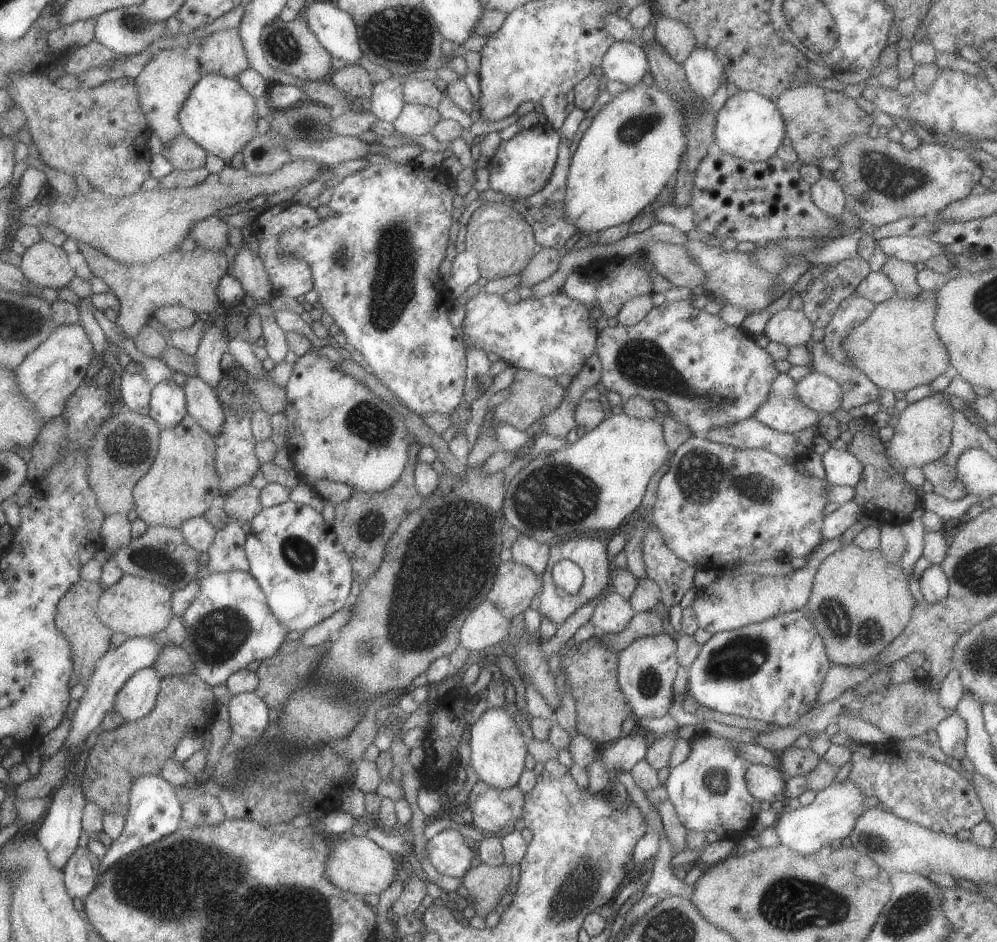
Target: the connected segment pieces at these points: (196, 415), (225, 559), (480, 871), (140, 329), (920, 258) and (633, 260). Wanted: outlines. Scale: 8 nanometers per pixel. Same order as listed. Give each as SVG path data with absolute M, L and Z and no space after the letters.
M197 376L187 377L181 388L186 396L188 415L212 437L218 435L225 415L214 388Z
M229 517L222 529L217 529L213 542L206 553L209 556L207 565L210 572L247 571L248 560L244 551L246 539L238 520Z
M503 862L490 867L479 863L461 877L461 891L469 902L475 903L475 914L482 919L494 910L503 894L511 887L509 867Z
M77 242L78 252L84 256L93 276L101 278L110 291L118 298L120 307L116 326L125 338L134 339L147 332L147 318L163 305L188 308L197 316L217 313L220 317L229 316L232 312L223 307L217 297L217 283L227 274L227 262L221 253L211 252L195 247L191 252L175 249L161 255L147 264L125 264L109 258L91 245Z
M896 236L896 237L883 237L883 238L873 238L875 246L881 249L881 252L886 257L895 257L906 263L918 263L925 262L929 257L934 257L937 255L945 255L954 264L952 257L944 252L944 248L935 244L932 240L925 237L908 237L908 236Z
M641 252L624 257L605 257L593 261L587 268L581 268L567 275L562 291L573 300L582 304L592 314L615 317L624 302L639 295L652 295L651 279L647 266L652 268Z

